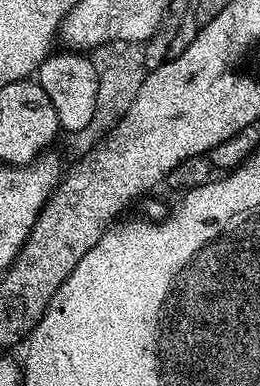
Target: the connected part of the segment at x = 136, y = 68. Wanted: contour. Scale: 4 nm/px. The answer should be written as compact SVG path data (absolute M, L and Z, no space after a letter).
M109 42L90 49L89 55L93 62L93 70L97 70L97 106L89 126L85 126L80 132L74 133L71 148L76 157L83 156L88 150L107 133L114 130L117 122L125 118L129 106L133 106L133 98L137 98L137 90L141 90L141 82L149 71L147 64L147 52L143 44L137 42Z

